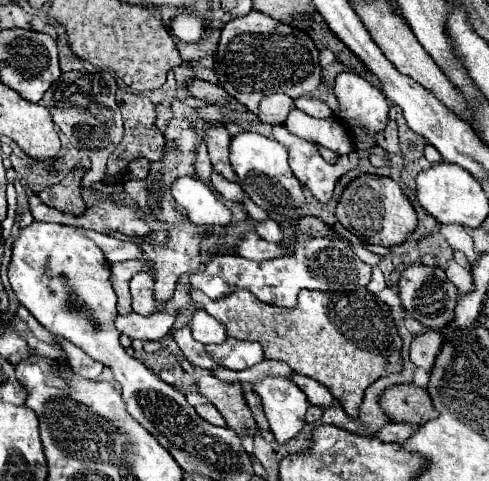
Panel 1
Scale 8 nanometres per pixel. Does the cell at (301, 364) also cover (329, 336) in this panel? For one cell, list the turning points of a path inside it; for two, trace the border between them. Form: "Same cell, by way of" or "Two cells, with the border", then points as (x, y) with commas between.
Same cell, by way of (311, 346)

